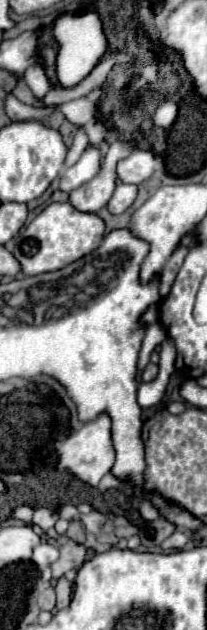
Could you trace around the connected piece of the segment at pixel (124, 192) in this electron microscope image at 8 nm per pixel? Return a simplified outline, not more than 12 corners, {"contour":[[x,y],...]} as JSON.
{"contour":[[119,183],[107,203],[111,213],[123,213],[137,197],[137,185]]}

